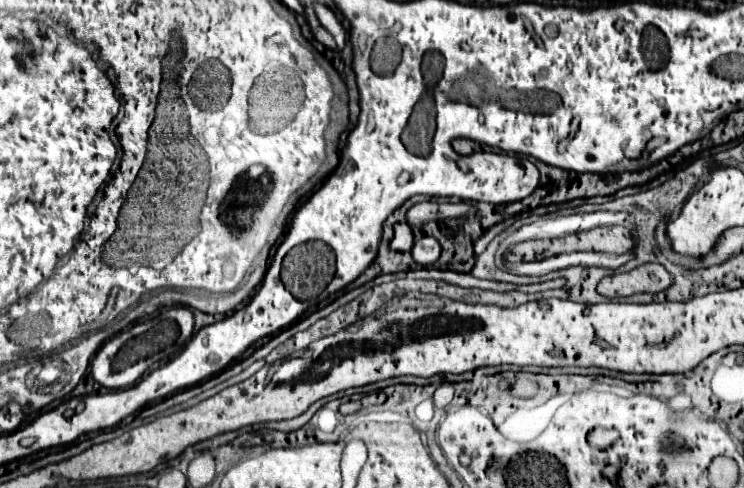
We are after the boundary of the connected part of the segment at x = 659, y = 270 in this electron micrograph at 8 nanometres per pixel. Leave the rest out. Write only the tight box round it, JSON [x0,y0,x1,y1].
[598,264,674,298]

